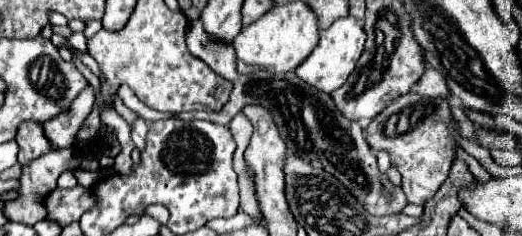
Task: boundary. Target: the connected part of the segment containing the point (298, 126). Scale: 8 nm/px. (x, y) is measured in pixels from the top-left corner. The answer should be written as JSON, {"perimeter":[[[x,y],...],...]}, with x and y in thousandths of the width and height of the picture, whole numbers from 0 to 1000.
{"perimeter":[[[383,85],[364,93],[356,186],[360,186],[360,212],[375,246],[387,246],[406,297],[414,297],[421,322],[429,322],[444,356],[452,356],[452,373],[441,398],[437,441],[421,475],[356,475],[352,483],[356,508],[387,500],[387,508],[398,508],[410,525],[437,534],[444,492],[456,466],[464,466],[467,449],[502,441],[521,466],[525,517],[536,551],[540,593],[552,619],[552,644],[559,644],[575,669],[582,669],[582,644],[598,644],[617,686],[617,712],[628,737],[644,746],[674,814],[674,831],[682,831],[682,847],[690,847],[690,864],[697,864],[697,881],[705,898],[713,898],[716,915],[743,915],[743,907],[762,907],[774,890],[778,831],[766,788],[755,788],[743,763],[743,746],[728,737],[720,661],[716,661],[713,627],[705,627],[705,602],[697,593],[697,542],[686,517],[667,508],[663,492],[651,492],[651,466],[644,458],[644,441],[636,441],[632,398],[605,390],[605,373],[598,373],[594,356],[582,356],[582,339],[575,339],[563,305],[513,314],[510,297],[498,297],[498,305],[483,305],[483,322],[467,322],[467,314],[452,305],[452,288],[448,288],[452,220],[441,195],[441,178],[410,169],[391,127]]]}

